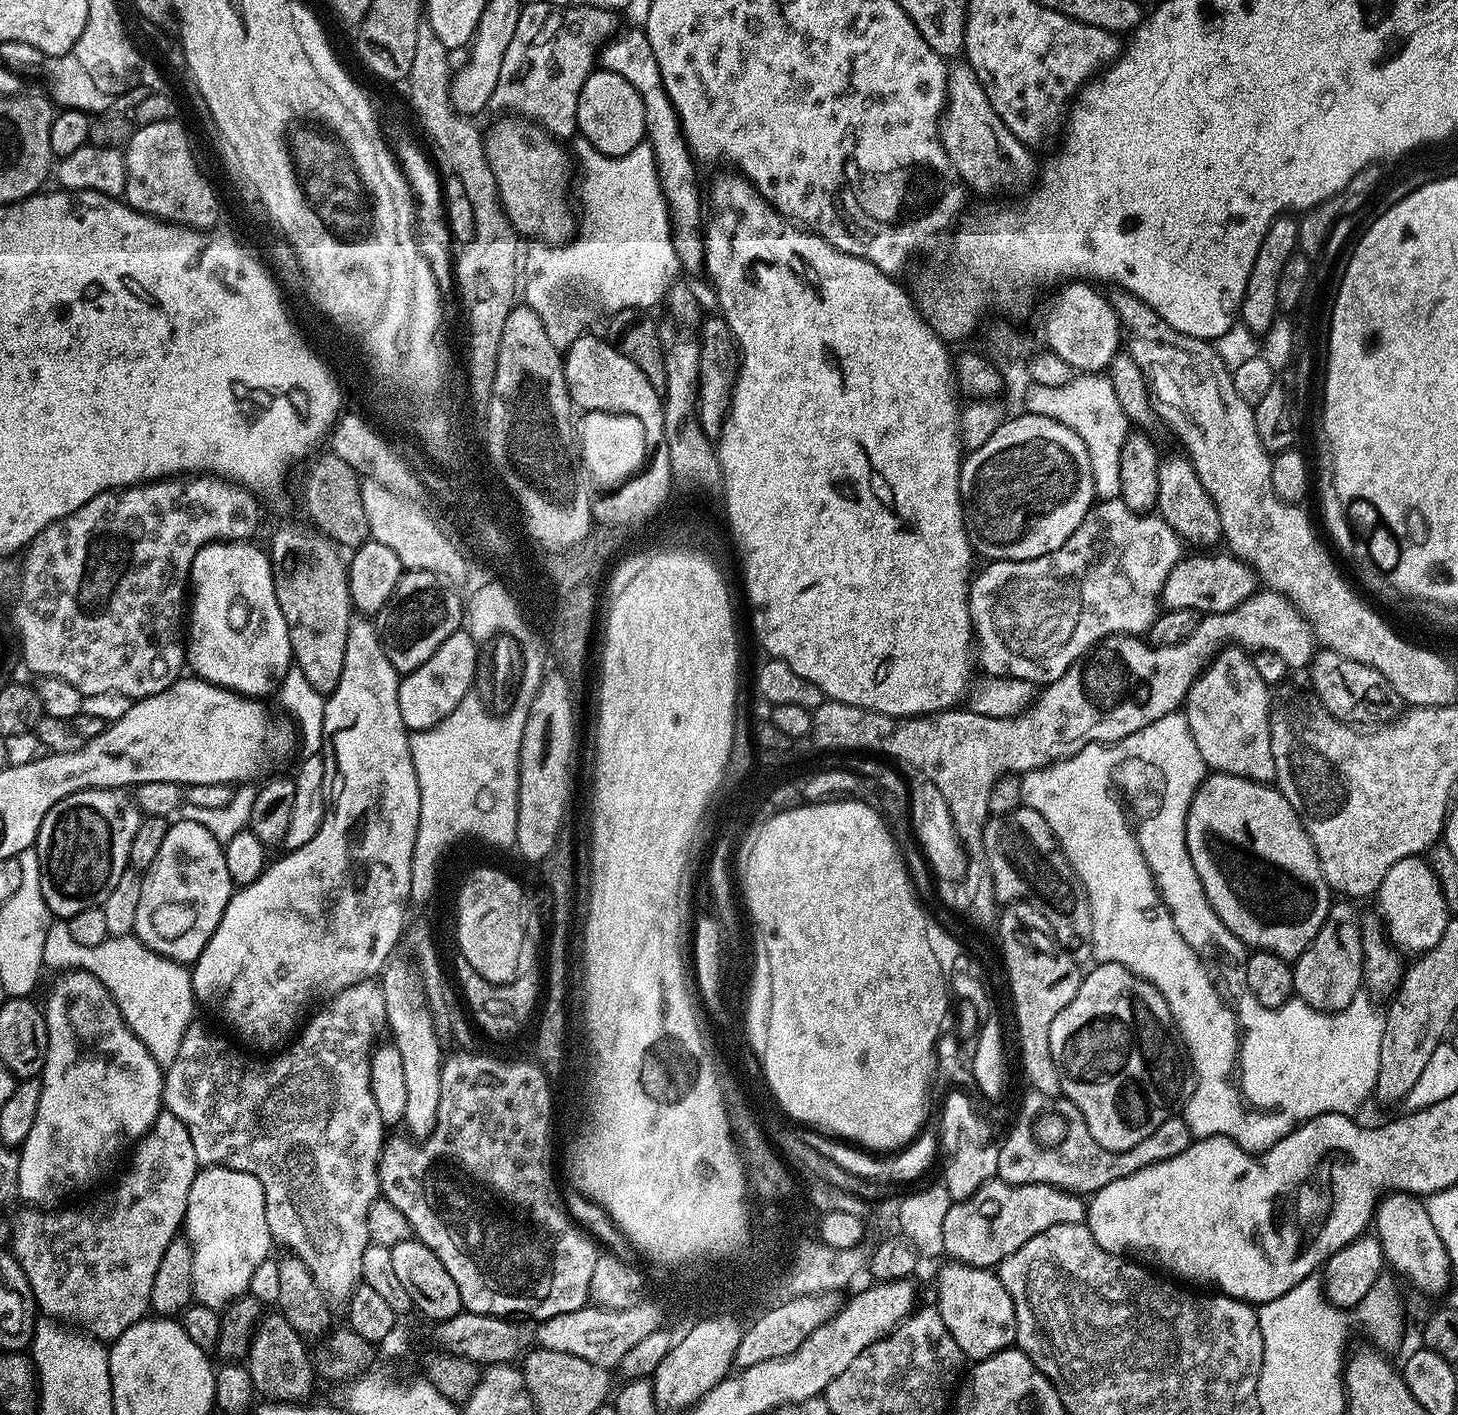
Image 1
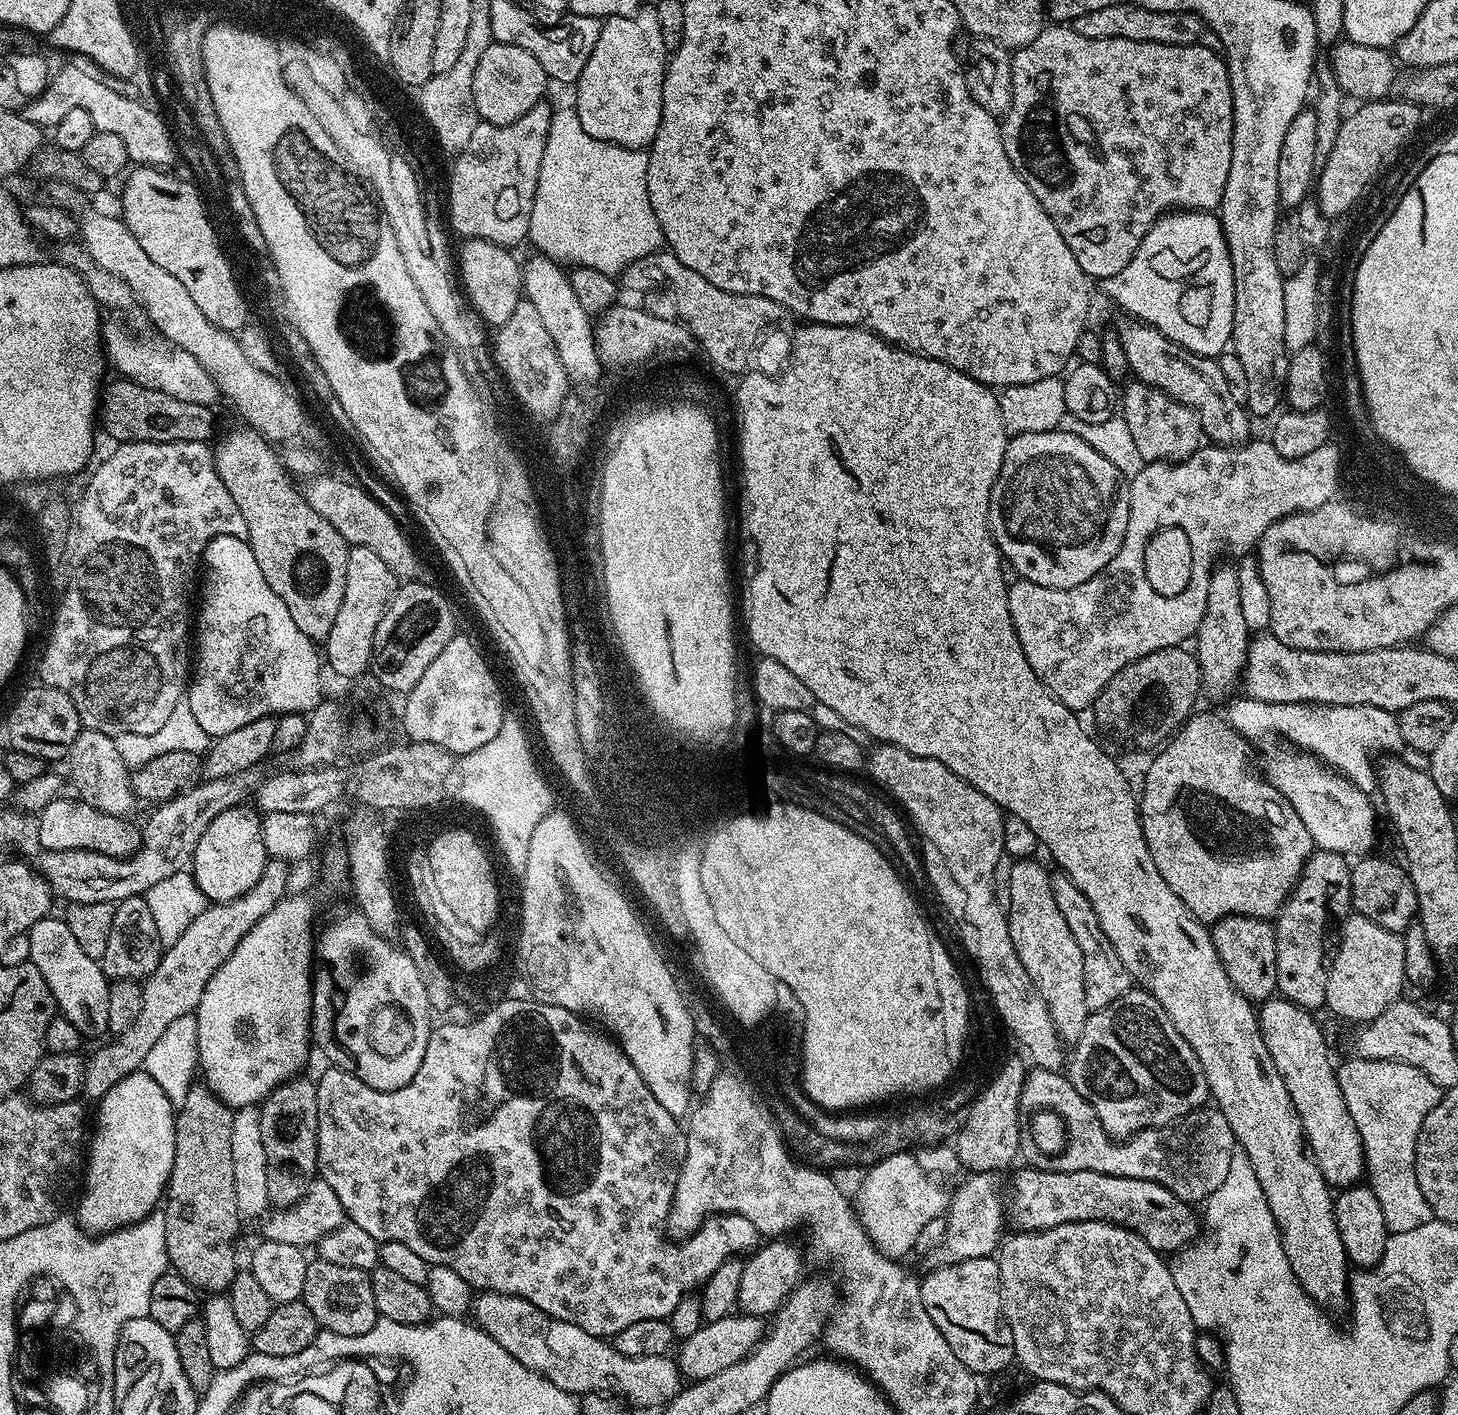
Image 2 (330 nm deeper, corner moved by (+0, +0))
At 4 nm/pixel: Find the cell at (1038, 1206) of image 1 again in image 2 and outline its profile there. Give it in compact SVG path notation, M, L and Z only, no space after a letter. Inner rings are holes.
M1031 1166L1022 1167L1020 1173L1012 1180L1012 1193L1007 1193L1006 1196L1006 1216L1010 1221L1013 1229L1020 1232L1043 1232L1046 1228L1053 1228L1054 1226L1062 1226L1063 1224L1069 1224L1070 1222L1086 1222L1087 1220L1102 1220L1106 1224L1118 1224L1122 1228L1131 1228L1133 1230L1142 1230L1144 1241L1151 1246L1151 1248L1161 1254L1172 1254L1177 1250L1183 1249L1185 1246L1191 1245L1192 1240L1196 1236L1196 1216L1192 1213L1193 1205L1177 1198L1177 1196L1170 1190L1166 1190L1166 1186L1162 1186L1158 1182L1150 1182L1149 1180L1143 1180L1142 1178L1126 1178L1126 1177L1114 1177L1112 1174L1100 1174L1092 1173L1090 1170L1078 1170L1072 1173L1062 1172L1049 1172L1044 1168L1035 1168Z

